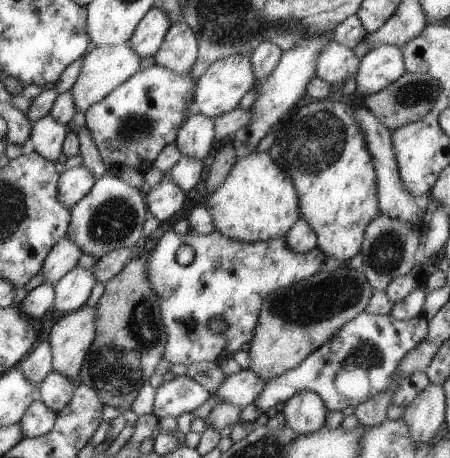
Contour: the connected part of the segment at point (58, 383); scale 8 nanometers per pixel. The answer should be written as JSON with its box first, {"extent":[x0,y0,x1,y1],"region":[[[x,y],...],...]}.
{"extent":[39,372,80,413],"region":[[[52,372],[39,384],[39,400],[46,403],[54,412],[59,413],[70,401],[80,382],[71,381],[67,376]]]}

